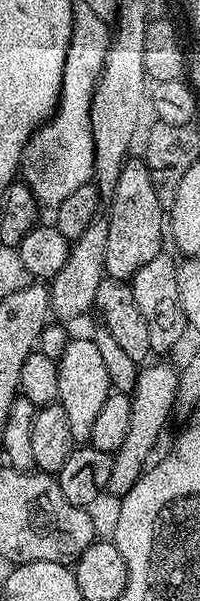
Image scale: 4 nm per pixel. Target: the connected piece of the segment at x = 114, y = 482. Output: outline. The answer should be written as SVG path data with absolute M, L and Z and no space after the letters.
M156 360L153 366L145 365L139 371L137 382L130 393L132 403L130 404L130 428L122 448L118 448L112 455L112 467L108 477L107 493L109 495L123 496L134 488L134 484L143 476L146 467L149 465L148 457L160 438L160 433L168 426L168 417L172 418L175 404L175 396L178 392L178 370L174 365L164 362L168 360Z

